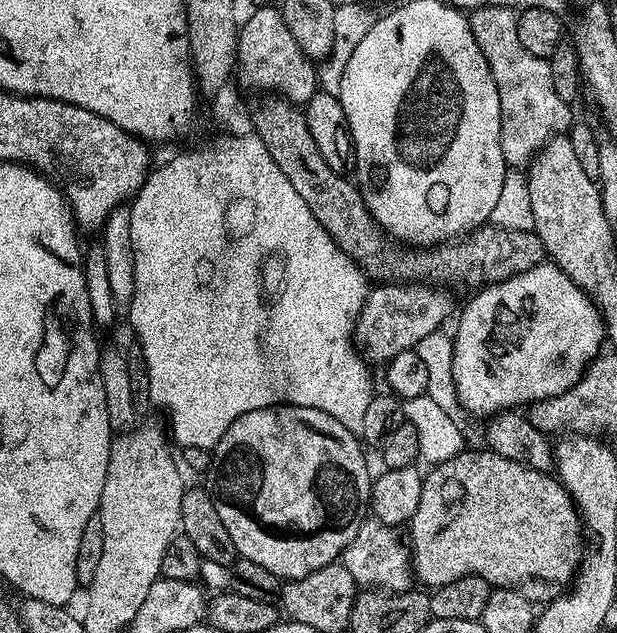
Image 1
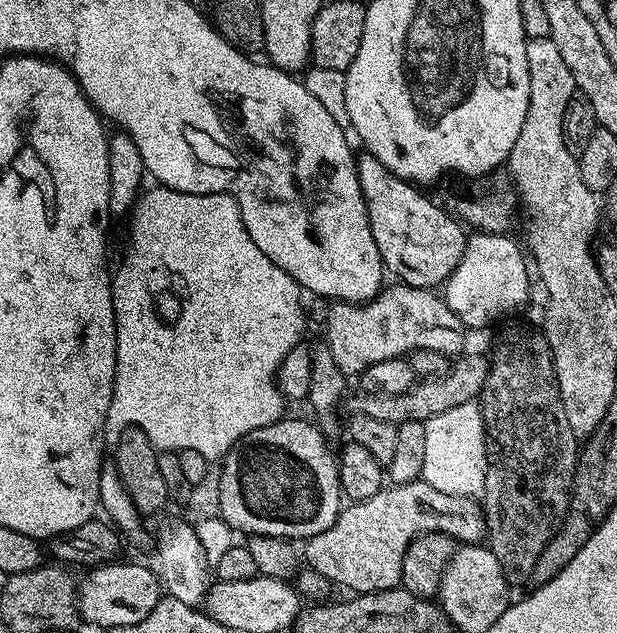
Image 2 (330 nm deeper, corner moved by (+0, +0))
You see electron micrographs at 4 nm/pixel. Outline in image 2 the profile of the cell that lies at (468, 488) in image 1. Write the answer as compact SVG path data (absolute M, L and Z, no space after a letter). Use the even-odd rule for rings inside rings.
M422 478L405 484L389 483L380 488L378 494L374 494L374 498L357 500L341 507L334 526L330 526L330 530L322 534L311 536L303 545L302 560L307 567L325 575L333 585L341 584L342 587L349 588L349 593L390 590L401 587L402 558L406 558L406 550L410 542L414 542L414 538L427 532L441 532L453 540L458 536L464 536L464 540L477 540L483 521L483 507L471 496L442 494L442 490L434 490L434 486L430 486Z

